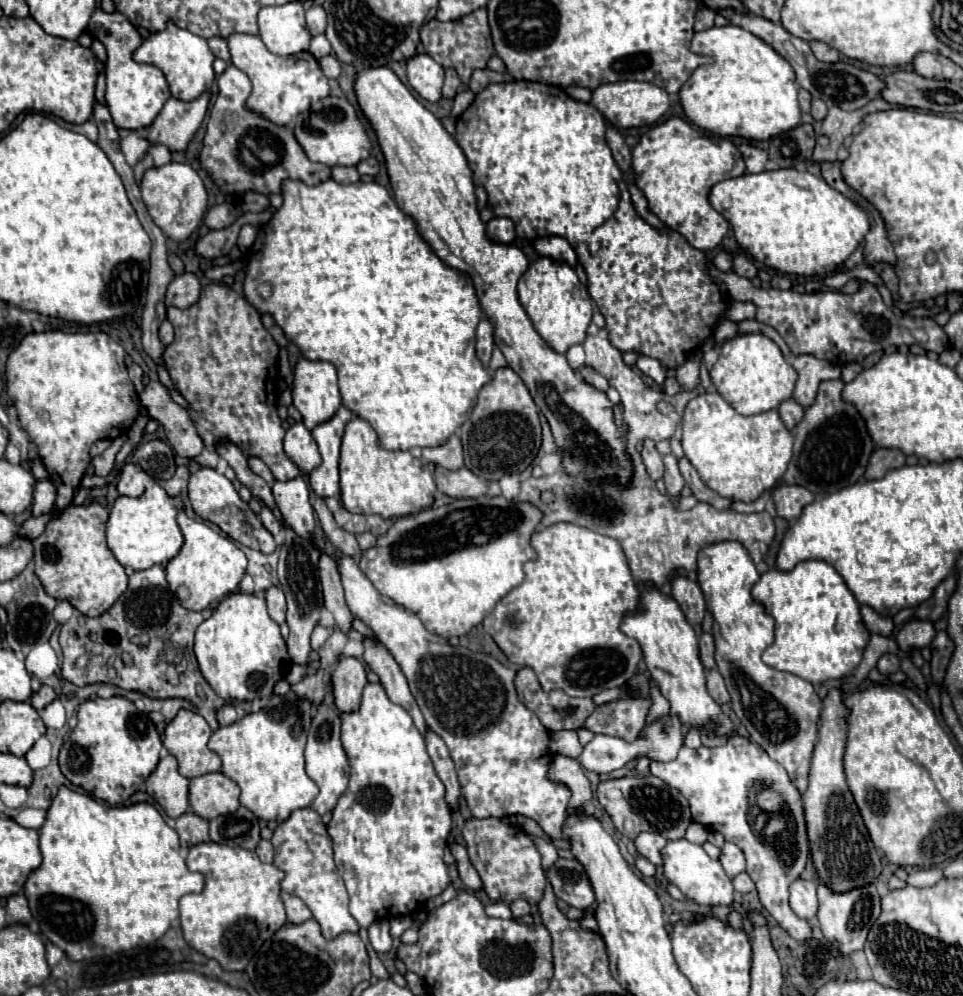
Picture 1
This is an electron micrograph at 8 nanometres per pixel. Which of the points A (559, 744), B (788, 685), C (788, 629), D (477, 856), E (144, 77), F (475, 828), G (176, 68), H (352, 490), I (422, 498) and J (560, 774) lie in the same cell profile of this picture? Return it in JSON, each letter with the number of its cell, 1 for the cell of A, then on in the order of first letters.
{"A":1,"B":2,"C":3,"D":4,"E":5,"F":4,"G":6,"H":7,"I":7,"J":8}

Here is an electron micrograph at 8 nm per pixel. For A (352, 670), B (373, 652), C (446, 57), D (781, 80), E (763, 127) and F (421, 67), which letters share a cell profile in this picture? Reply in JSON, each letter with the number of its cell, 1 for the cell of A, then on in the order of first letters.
{"A":1,"B":2,"C":3,"D":4,"E":4,"F":5}

